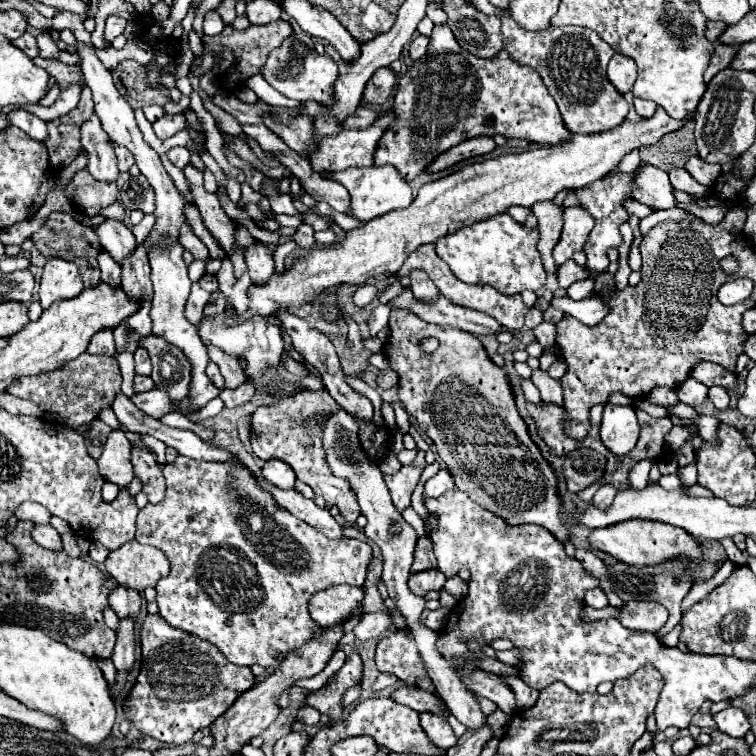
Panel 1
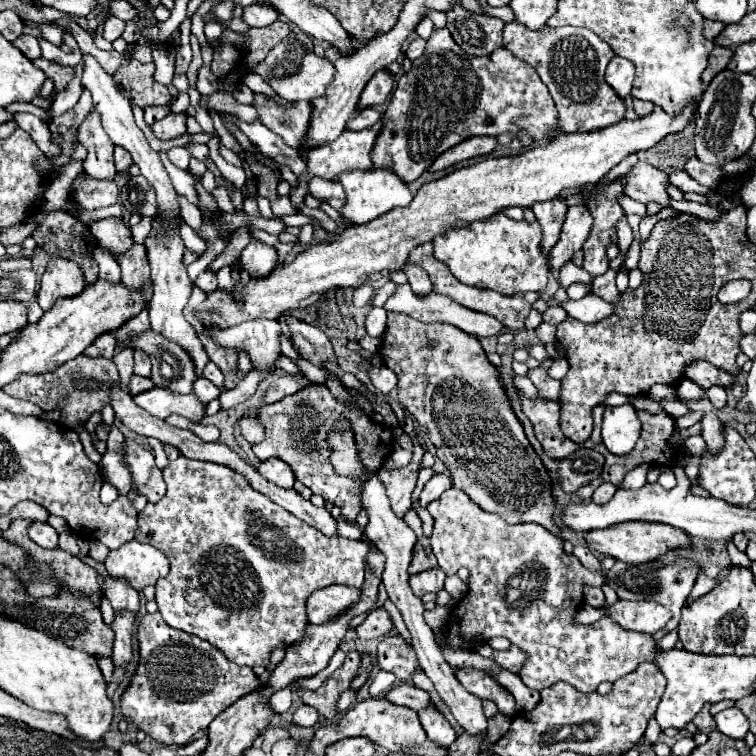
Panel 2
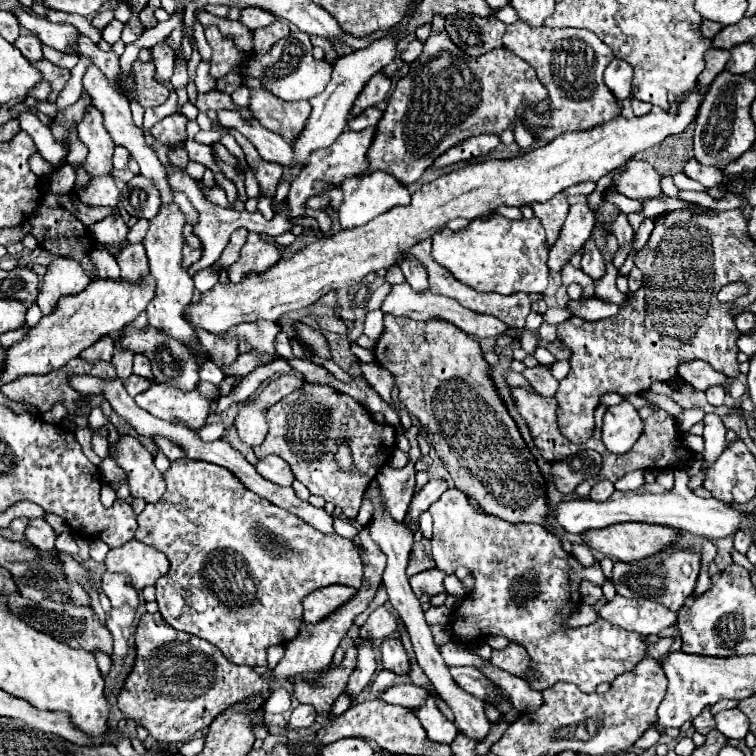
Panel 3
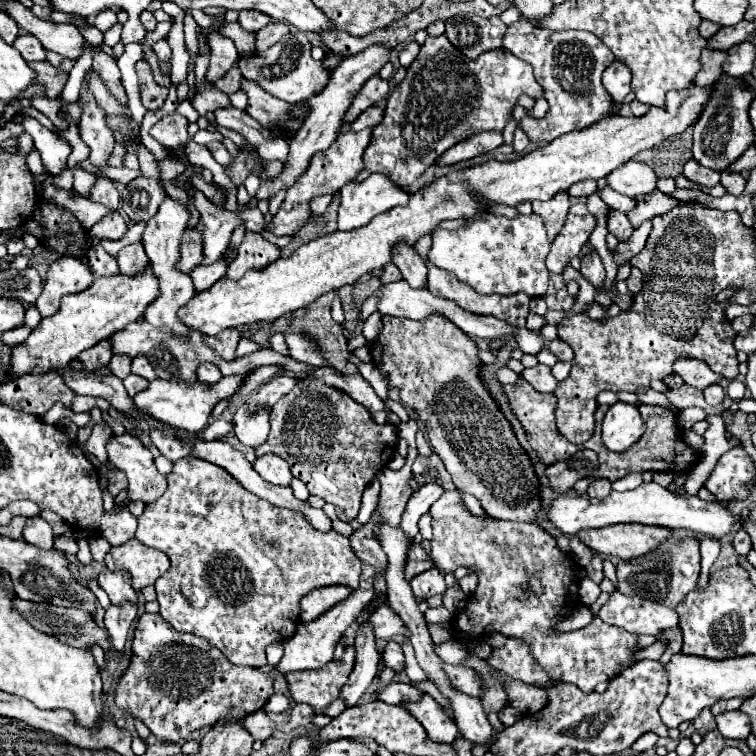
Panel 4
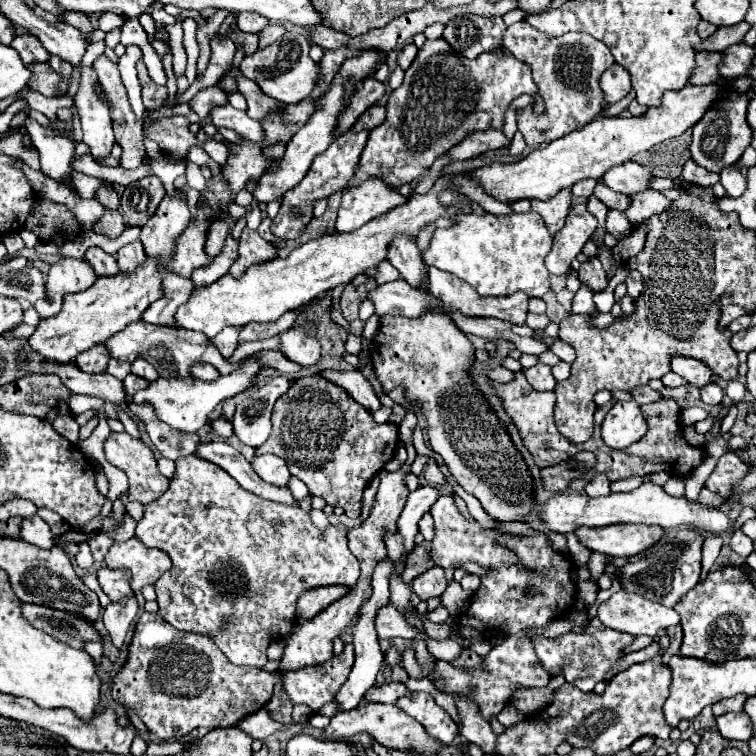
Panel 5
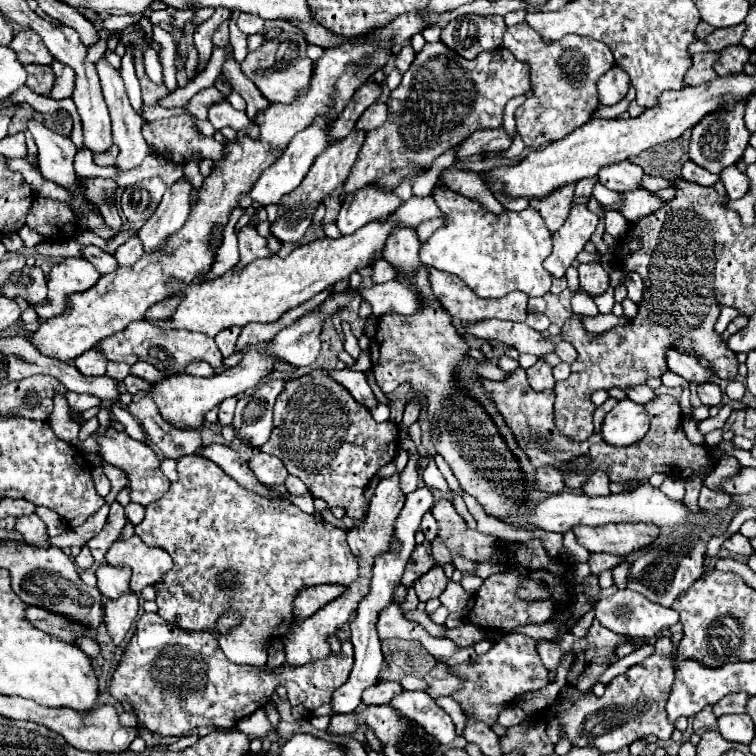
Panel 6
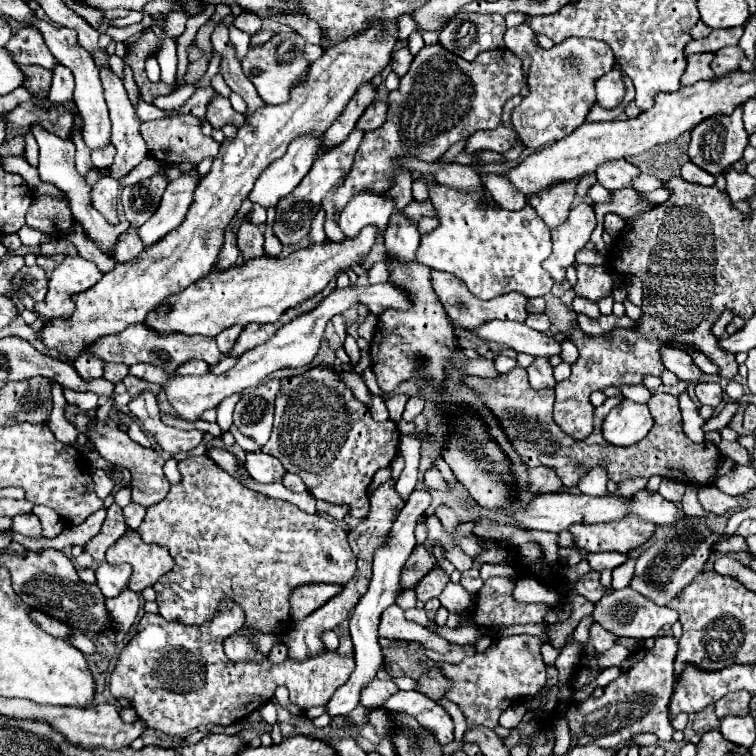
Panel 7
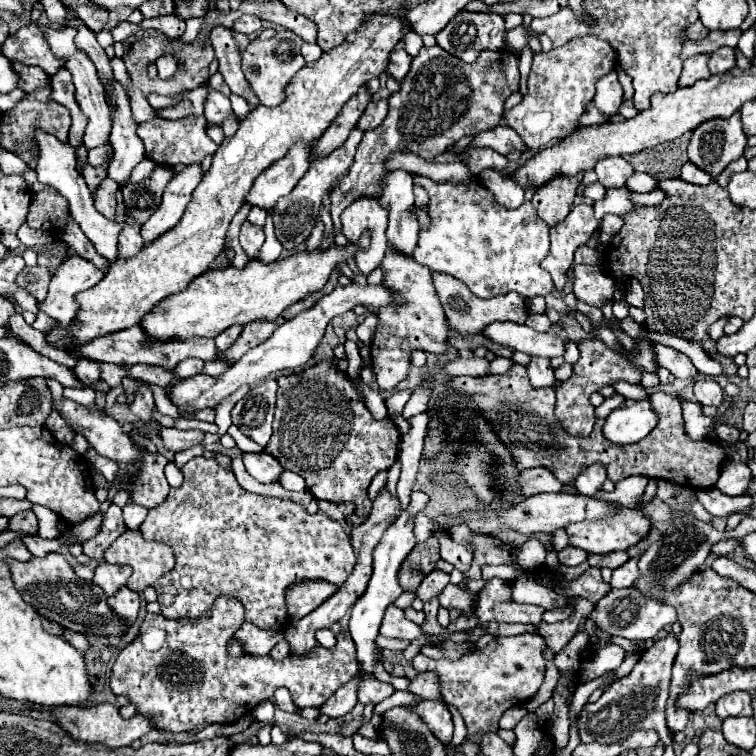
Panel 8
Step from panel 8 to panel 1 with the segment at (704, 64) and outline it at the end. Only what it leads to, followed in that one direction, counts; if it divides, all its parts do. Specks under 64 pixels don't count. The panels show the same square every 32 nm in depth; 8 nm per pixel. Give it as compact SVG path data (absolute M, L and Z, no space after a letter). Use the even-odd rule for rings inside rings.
M714 44L714 54L712 54L712 60L710 60L710 66L706 68L704 72L704 82L708 84L720 70L728 68L732 58L736 54L736 48L734 46L726 46L726 44Z

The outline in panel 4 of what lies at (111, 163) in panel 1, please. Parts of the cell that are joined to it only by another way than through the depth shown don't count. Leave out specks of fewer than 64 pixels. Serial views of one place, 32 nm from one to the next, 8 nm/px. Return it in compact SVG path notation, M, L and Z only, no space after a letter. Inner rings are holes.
M86 76L84 84L78 96L78 104L82 106L82 116L80 116L80 138L90 146L90 162L94 166L106 168L106 160L112 154L114 148L114 136L112 130L108 128L106 122L106 112L96 104L96 98L92 96Z

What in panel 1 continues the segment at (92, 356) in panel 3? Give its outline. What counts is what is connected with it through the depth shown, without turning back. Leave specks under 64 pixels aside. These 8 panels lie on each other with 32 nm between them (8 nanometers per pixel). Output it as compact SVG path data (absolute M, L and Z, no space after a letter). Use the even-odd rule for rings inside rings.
M104 330L98 332L90 346L88 346L90 354L102 354L102 356L112 356L114 354L114 338L112 338L112 330Z

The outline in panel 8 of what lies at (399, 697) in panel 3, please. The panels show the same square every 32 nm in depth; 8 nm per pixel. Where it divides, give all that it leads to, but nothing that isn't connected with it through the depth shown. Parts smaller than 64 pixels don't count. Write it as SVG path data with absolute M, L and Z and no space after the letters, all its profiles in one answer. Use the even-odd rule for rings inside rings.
M362 676L362 682L358 686L358 702L360 704L378 704L382 702L384 698L388 698L390 694L394 692L394 688L386 682L380 682L380 680L374 680L372 676Z

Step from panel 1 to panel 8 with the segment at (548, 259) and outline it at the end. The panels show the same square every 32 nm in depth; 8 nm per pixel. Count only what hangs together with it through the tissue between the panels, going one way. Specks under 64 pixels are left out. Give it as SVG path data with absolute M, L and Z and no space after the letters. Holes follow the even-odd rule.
M558 176L558 180L552 180L552 184L536 190L532 204L548 226L562 222L568 216L580 182L582 176Z

